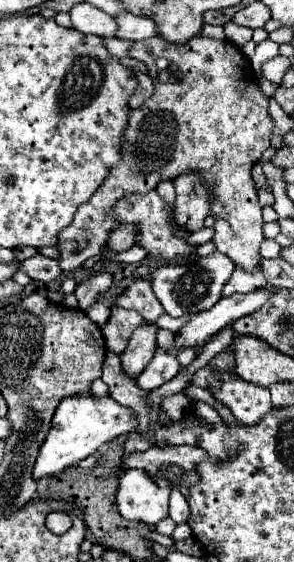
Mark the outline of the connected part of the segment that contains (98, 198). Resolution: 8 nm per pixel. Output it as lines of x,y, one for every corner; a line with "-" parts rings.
153,36
149,40
133,42
129,56
147,66
147,74
153,80
155,92
149,100
143,102
141,108
129,112
125,142
121,144
121,162
113,166
93,198
75,212
73,222
65,230
61,230
57,244
59,268
63,272
71,272
79,268
87,258
99,254
105,248
109,234
115,230
113,218
109,218
109,210
113,210
113,202
117,202
121,194
145,194
145,190
157,188
161,180
175,180
185,172
193,172
199,176
199,182
209,186
209,192
213,194
213,206
209,214
215,218
215,248
227,254
237,266
245,270
255,270
257,262
261,260
259,244
263,240
263,220
257,192
253,190
251,182
251,166
269,148
273,120
267,112
269,98
257,88
249,64
235,46
205,36
195,36
183,46
169,44
161,36

